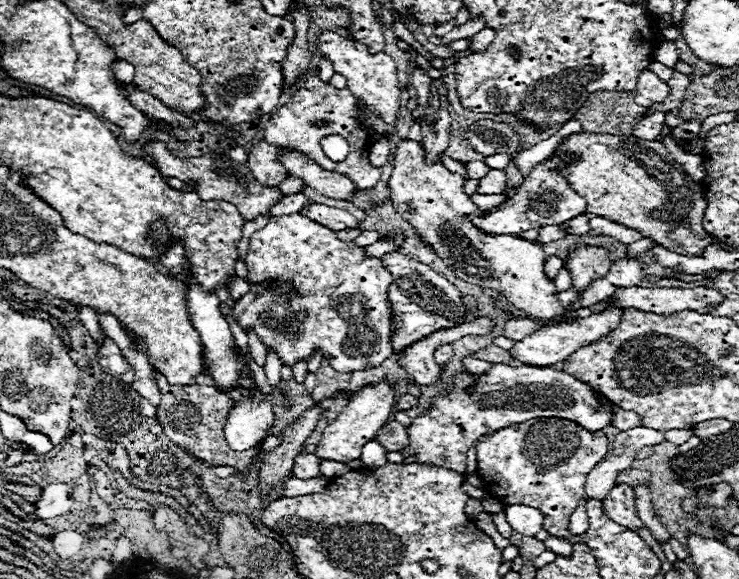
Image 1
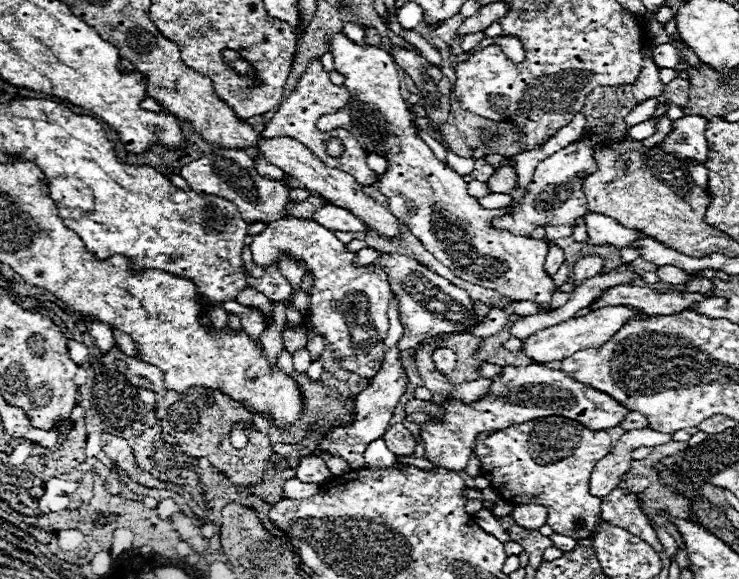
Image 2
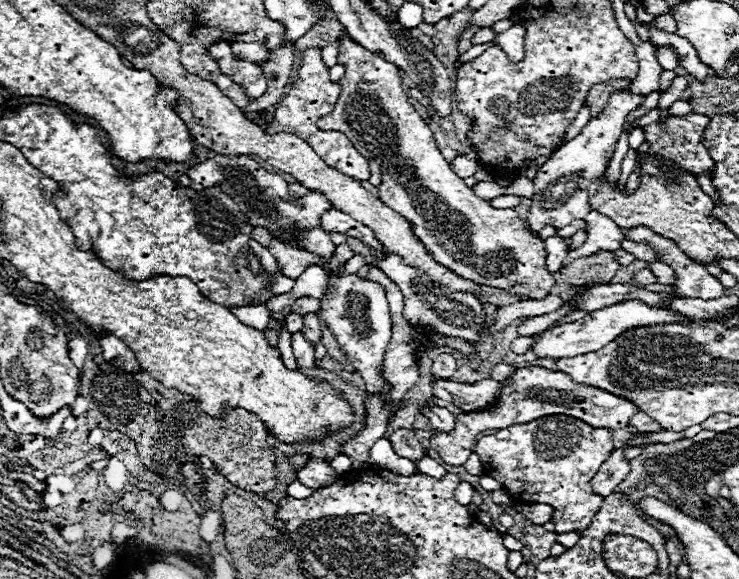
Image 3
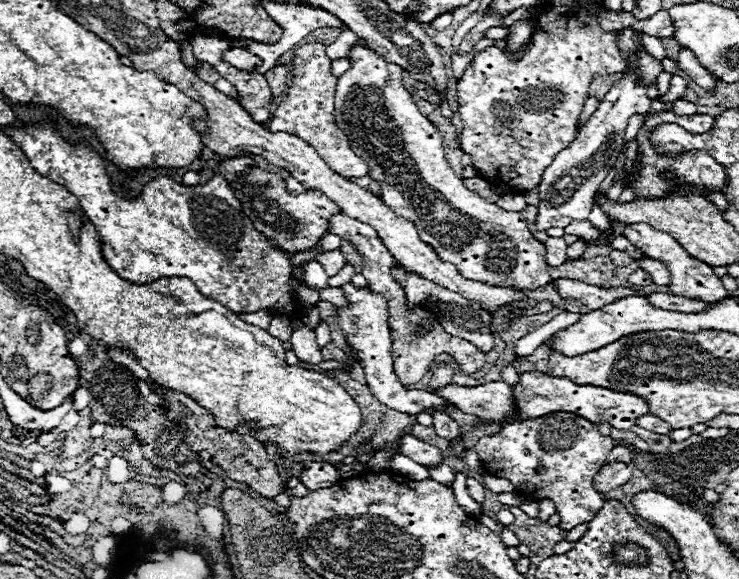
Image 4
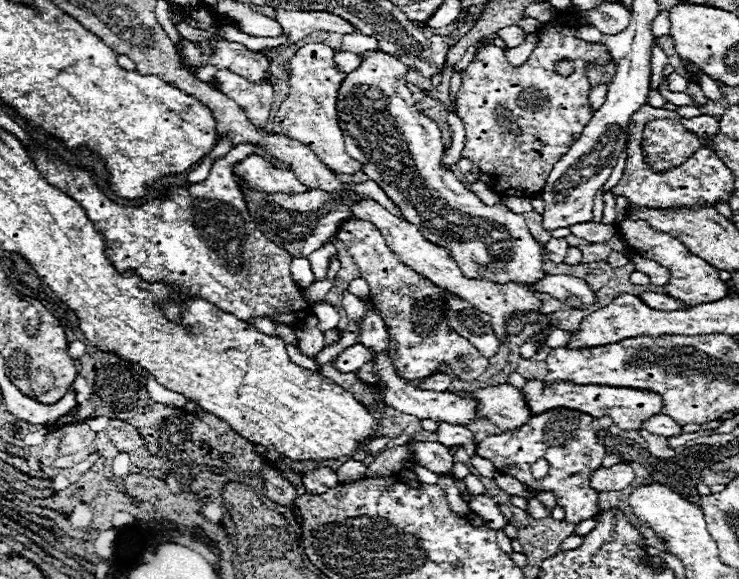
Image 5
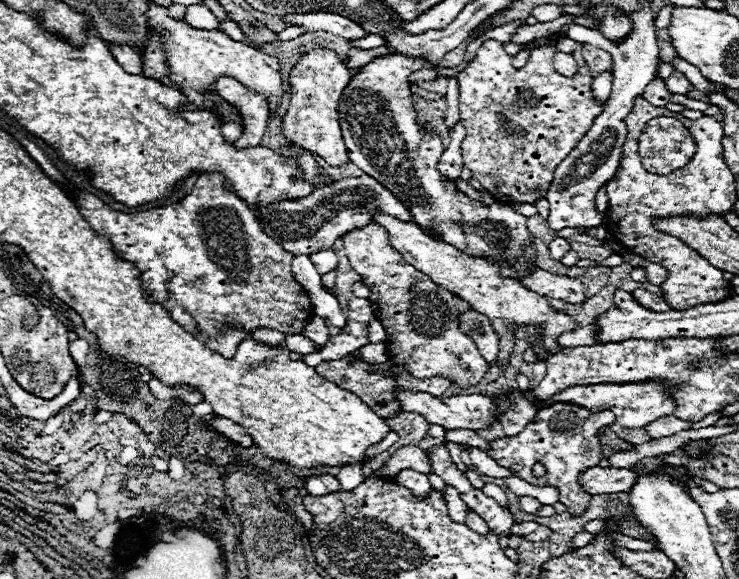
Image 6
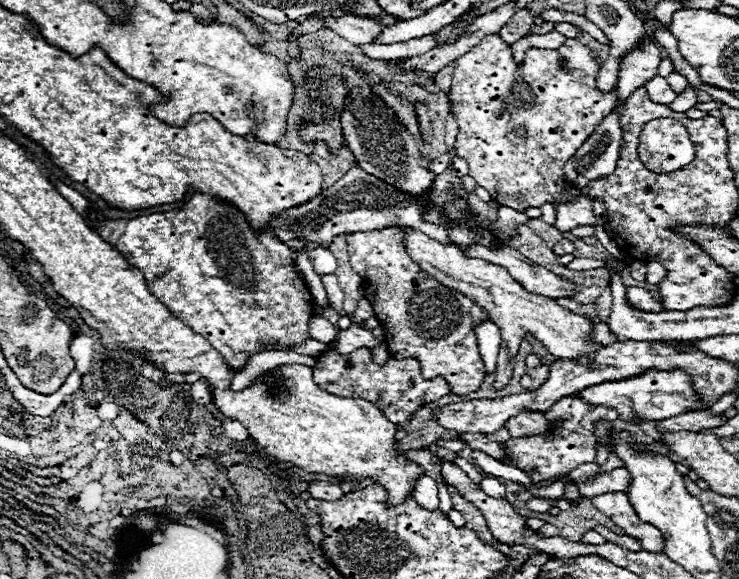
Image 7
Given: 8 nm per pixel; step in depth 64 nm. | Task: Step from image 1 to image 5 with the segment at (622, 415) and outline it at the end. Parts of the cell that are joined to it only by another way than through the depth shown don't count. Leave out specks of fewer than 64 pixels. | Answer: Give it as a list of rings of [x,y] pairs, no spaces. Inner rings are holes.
[[[664,414],[652,416],[652,420],[644,420],[644,424],[640,424],[640,428],[650,430],[656,436],[674,436],[674,434],[680,432],[680,426],[672,418],[664,416]]]

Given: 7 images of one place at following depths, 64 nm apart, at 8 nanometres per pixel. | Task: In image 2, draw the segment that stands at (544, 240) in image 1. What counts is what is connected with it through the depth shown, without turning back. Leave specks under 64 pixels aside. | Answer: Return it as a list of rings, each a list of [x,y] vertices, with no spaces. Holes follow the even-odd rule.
[[[546,226],[546,238],[544,240],[558,240],[572,236],[572,226]]]

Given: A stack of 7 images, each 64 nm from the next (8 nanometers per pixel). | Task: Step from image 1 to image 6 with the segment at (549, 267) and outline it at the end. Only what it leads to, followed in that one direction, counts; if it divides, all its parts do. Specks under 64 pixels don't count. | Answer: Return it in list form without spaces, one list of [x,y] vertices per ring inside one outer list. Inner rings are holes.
[[[554,238],[550,244],[548,244],[548,250],[550,250],[550,256],[554,260],[562,260],[564,254],[570,250],[570,244],[566,238]]]

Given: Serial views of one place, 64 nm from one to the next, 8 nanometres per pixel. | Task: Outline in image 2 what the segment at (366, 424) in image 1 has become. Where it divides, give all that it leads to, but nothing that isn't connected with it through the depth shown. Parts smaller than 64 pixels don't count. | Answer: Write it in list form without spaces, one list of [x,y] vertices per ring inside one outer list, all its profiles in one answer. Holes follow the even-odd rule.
[[[394,298],[390,302],[390,330],[388,330],[388,338],[386,338],[386,354],[384,354],[384,364],[380,368],[380,372],[376,374],[376,378],[360,392],[356,394],[356,400],[354,400],[354,406],[352,406],[352,422],[350,426],[338,426],[338,428],[332,428],[330,434],[326,434],[326,438],[320,442],[320,450],[330,454],[330,456],[338,456],[338,458],[344,458],[352,468],[360,470],[360,468],[366,468],[366,462],[364,462],[364,450],[366,446],[380,438],[386,428],[390,426],[390,418],[394,414],[394,408],[398,406],[400,402],[400,396],[404,394],[406,390],[406,376],[404,376],[404,370],[398,362],[398,340],[402,338],[402,324],[400,324],[400,318],[398,318],[398,300]]]

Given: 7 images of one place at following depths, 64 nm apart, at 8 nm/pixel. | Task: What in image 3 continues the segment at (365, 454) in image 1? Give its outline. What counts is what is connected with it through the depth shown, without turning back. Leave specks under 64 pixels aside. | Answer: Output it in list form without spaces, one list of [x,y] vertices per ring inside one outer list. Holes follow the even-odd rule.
[[[380,438],[374,442],[374,446],[370,448],[370,466],[372,468],[382,468],[382,470],[394,470],[400,474],[408,474],[412,476],[414,472],[418,472],[418,468],[414,466],[414,462],[408,462],[406,458],[398,456],[392,448],[390,442],[386,438]]]

